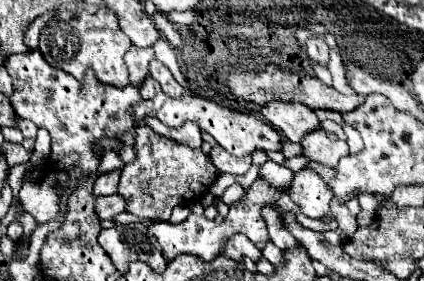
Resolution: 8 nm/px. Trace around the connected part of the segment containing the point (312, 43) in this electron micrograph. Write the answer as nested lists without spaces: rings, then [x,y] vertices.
[[[308,40],[306,52],[308,52],[308,58],[320,66],[326,66],[330,60],[330,48],[324,40]]]

